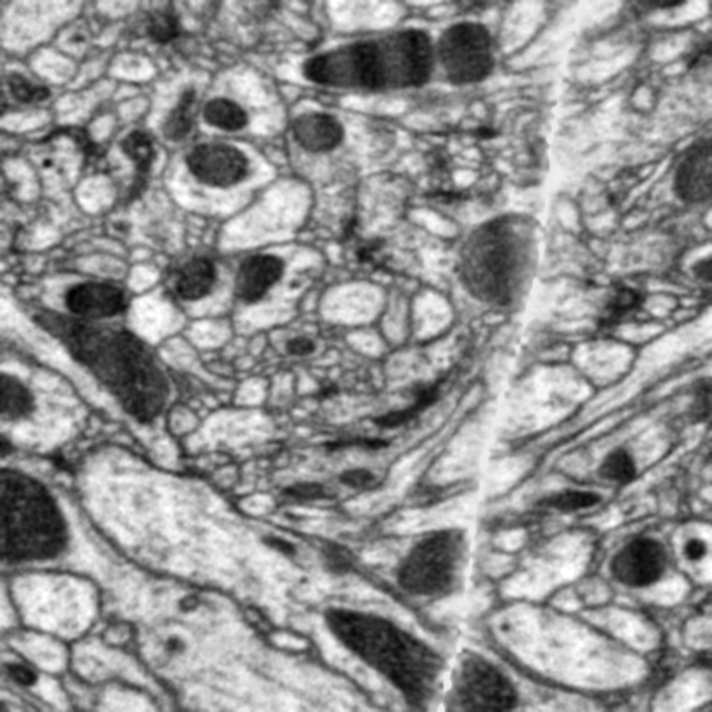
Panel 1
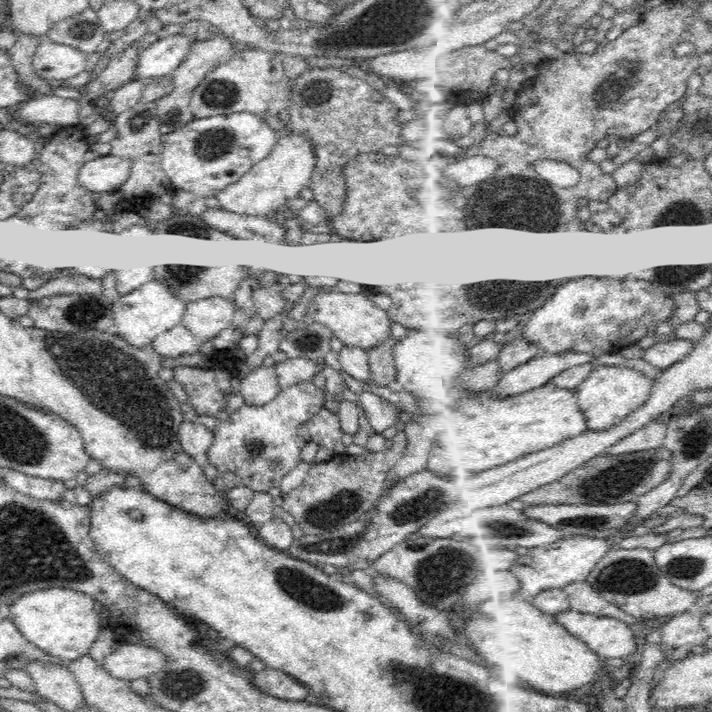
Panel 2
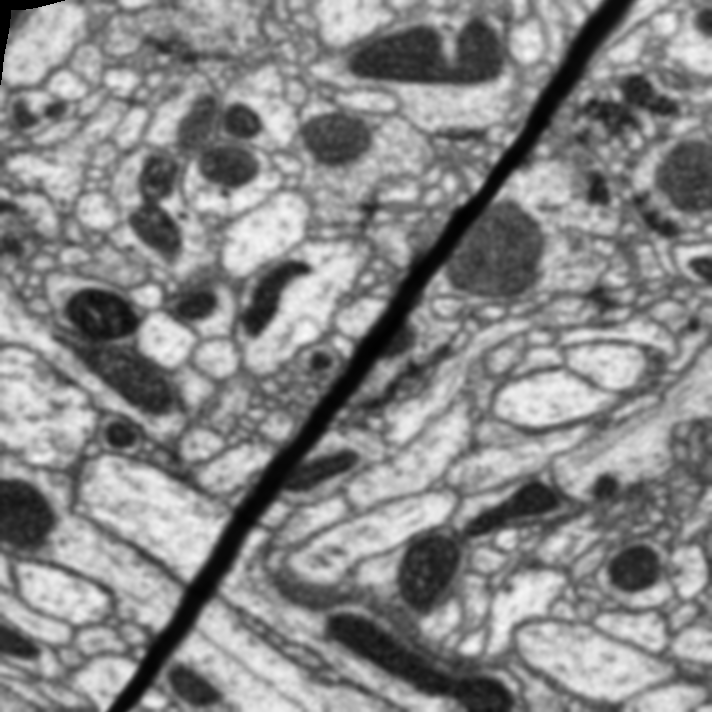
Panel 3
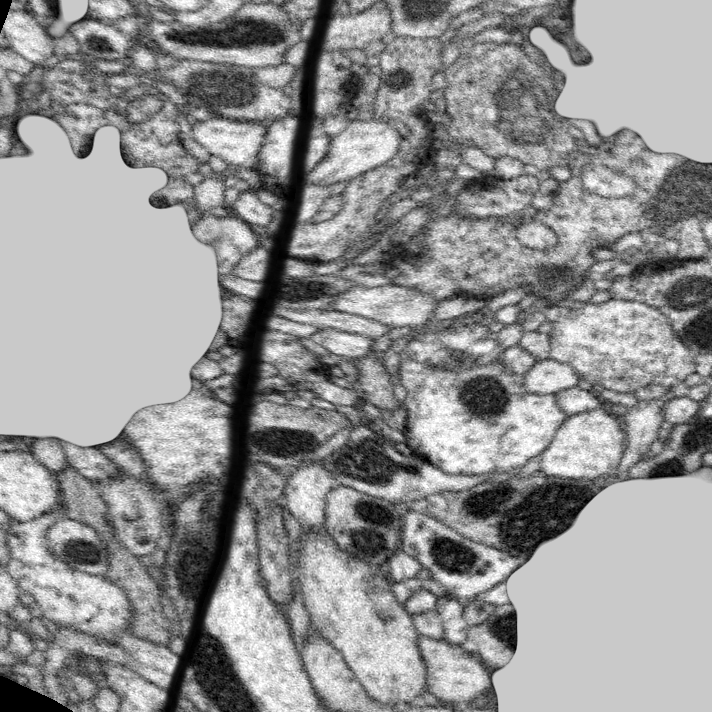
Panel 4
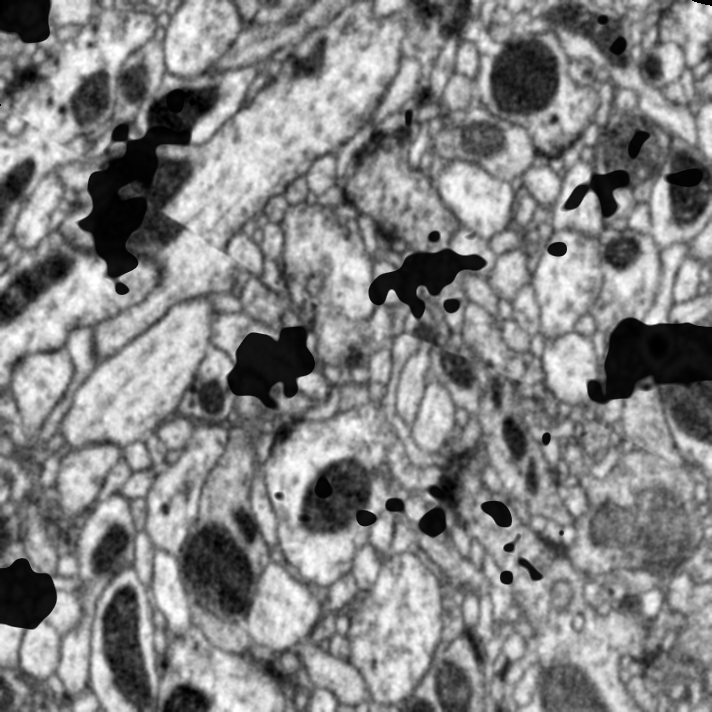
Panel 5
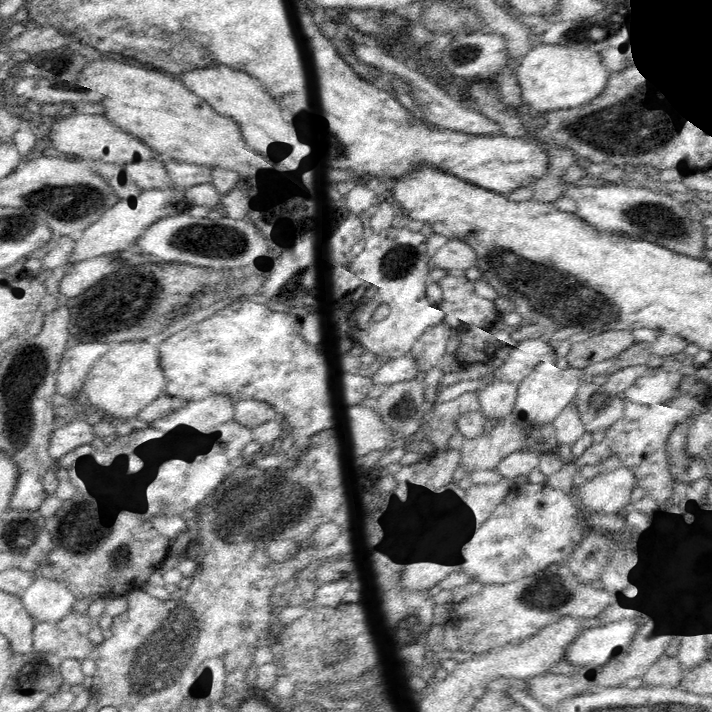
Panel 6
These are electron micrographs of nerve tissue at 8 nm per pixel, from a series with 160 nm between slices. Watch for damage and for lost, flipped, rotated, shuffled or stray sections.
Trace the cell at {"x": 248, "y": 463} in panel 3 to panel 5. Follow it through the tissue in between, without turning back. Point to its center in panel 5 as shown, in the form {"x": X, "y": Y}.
{"x": 312, "y": 242}

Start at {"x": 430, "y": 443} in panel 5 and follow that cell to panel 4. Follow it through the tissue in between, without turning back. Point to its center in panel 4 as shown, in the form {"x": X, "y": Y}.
{"x": 402, "y": 308}

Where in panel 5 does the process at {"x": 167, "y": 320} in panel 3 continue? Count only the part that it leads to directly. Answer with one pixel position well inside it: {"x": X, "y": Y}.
{"x": 482, "y": 204}

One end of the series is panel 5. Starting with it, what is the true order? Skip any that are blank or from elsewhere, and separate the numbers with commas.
5, 4, 6, 2, 1, 3

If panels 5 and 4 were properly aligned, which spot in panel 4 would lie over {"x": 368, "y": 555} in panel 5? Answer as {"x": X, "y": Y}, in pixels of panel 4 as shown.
{"x": 546, "y": 365}

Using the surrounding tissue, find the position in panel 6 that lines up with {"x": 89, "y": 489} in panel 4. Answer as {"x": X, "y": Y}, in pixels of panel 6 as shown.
{"x": 484, "y": 117}

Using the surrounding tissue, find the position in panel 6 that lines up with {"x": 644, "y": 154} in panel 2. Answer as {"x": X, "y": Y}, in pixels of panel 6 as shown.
{"x": 128, "y": 582}

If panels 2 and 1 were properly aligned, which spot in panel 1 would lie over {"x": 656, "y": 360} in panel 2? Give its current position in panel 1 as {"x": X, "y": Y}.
{"x": 638, "y": 335}

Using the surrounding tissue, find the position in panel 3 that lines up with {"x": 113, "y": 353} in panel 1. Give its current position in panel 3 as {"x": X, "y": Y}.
{"x": 125, "y": 366}

